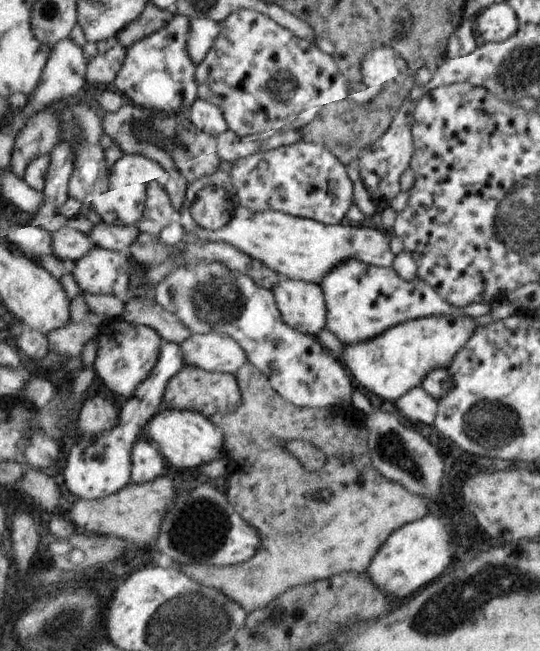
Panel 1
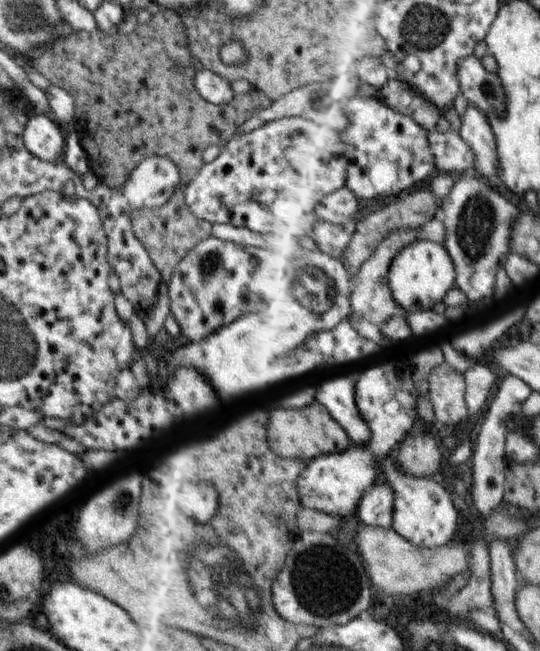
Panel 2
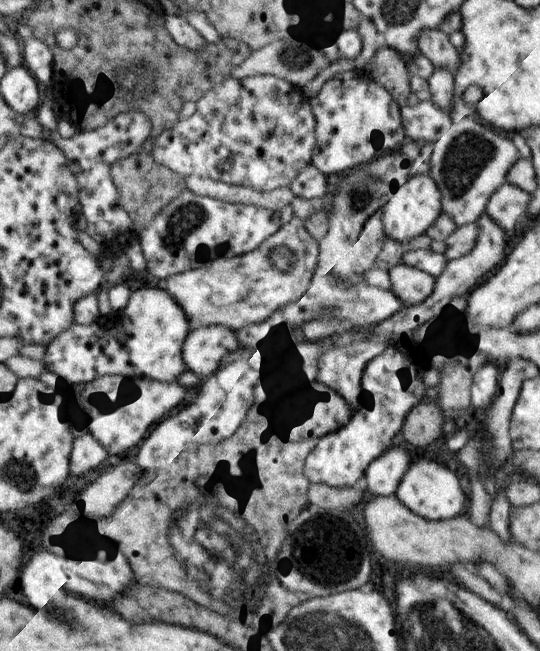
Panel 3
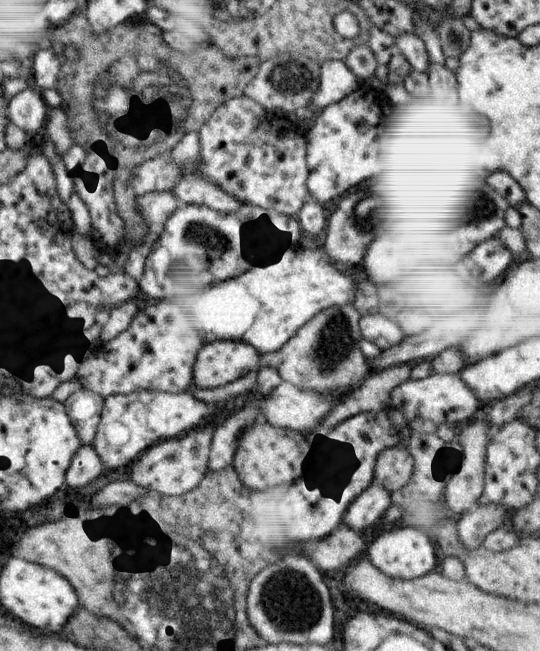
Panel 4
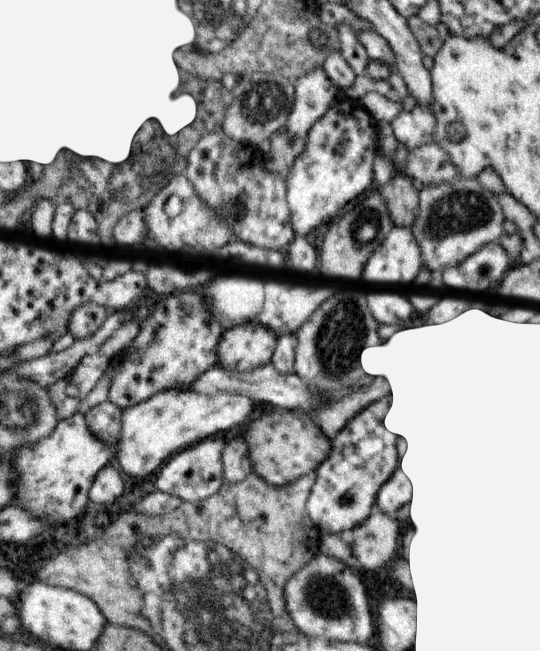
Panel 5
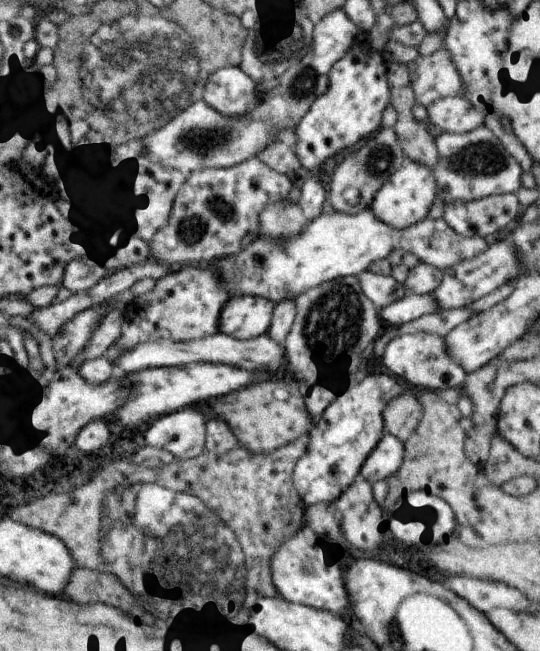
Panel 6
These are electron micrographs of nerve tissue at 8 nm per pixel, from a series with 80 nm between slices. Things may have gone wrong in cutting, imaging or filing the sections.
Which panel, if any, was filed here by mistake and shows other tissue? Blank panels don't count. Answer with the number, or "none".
none

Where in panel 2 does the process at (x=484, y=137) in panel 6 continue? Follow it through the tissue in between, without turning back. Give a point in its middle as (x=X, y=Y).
(x=478, y=221)

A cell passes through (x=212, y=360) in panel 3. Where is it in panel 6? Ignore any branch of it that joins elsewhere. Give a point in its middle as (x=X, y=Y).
(x=243, y=318)

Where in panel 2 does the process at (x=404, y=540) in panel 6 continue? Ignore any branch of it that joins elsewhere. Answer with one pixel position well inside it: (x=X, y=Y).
(x=423, y=512)

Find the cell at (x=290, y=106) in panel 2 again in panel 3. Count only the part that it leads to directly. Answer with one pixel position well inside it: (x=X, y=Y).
(x=298, y=60)

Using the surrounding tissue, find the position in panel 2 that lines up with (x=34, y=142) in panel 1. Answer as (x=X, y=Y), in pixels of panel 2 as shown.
(x=525, y=238)

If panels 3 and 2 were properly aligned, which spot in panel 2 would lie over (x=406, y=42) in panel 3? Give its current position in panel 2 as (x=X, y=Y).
(x=429, y=65)

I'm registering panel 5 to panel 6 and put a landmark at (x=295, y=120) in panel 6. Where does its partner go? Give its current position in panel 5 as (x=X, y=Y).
(x=279, y=186)

